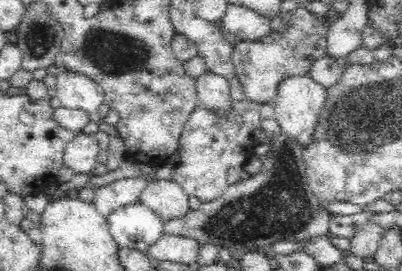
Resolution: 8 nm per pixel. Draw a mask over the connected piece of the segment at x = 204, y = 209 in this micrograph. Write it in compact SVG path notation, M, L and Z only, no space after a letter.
M284 133L269 141L268 156L262 157L263 168L248 180L232 184L218 199L201 204L197 210L190 210L184 217L169 220L165 224L166 234L180 235L197 240L200 243L213 244L217 247L255 250L271 248L276 241L293 241L298 239L324 236L328 234L331 213L314 197L305 174L304 148Z

